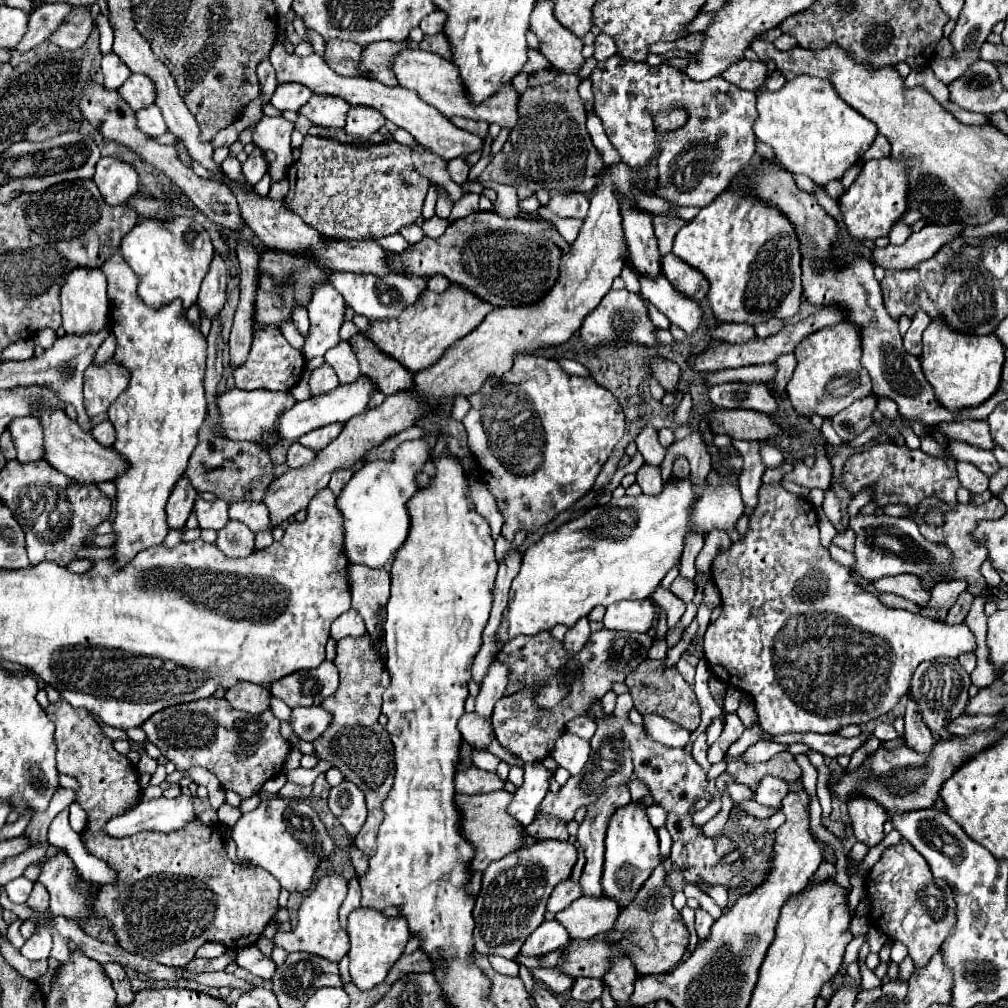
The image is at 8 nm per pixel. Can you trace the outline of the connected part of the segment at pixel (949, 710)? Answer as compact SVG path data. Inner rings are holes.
M928 660L922 662L910 682L908 696L918 704L920 716L924 724L930 728L932 734L936 734L940 740L954 738L946 730L948 720L954 720L956 716L964 714L964 708L968 704L968 688L970 688L970 674L960 666L958 660Z

